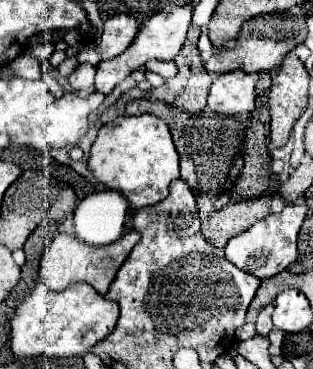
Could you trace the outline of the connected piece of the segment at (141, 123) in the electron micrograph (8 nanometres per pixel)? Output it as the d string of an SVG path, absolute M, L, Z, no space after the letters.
M151 114L119 116L99 130L89 152L87 168L107 188L121 192L131 208L137 210L157 204L167 196L171 180L179 178L179 156L163 120Z

